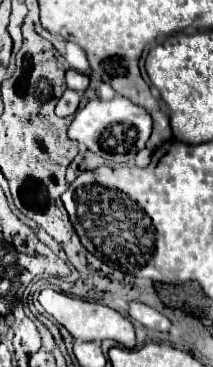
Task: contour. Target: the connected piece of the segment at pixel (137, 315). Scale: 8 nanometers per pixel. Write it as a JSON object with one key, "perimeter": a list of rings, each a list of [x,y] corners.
{"perimeter":[[[133,301],[133,303],[129,303],[129,315],[131,315],[133,319],[137,319],[141,325],[145,325],[145,327],[149,327],[149,329],[155,329],[155,331],[167,333],[167,331],[171,329],[171,321],[169,321],[163,313],[151,309],[149,305],[135,303],[135,301]]]}

